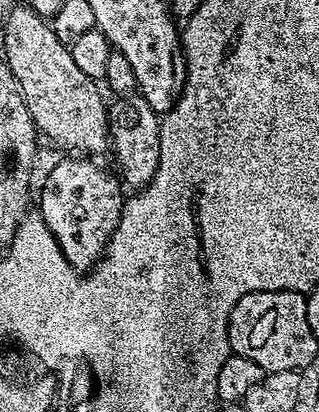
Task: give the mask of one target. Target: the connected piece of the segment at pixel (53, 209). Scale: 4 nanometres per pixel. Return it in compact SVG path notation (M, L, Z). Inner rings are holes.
M88 156L64 157L68 158L54 163L52 171L44 178L38 216L46 224L46 228L50 228L69 267L82 272L96 264L108 245L108 237L120 219L126 194L123 194L125 191L122 189L121 179L111 169L103 170L96 163L99 161Z

